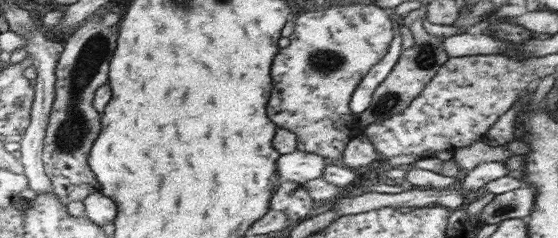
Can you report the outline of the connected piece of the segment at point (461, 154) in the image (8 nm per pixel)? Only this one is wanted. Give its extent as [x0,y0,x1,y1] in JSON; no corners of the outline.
[452,140,509,175]

